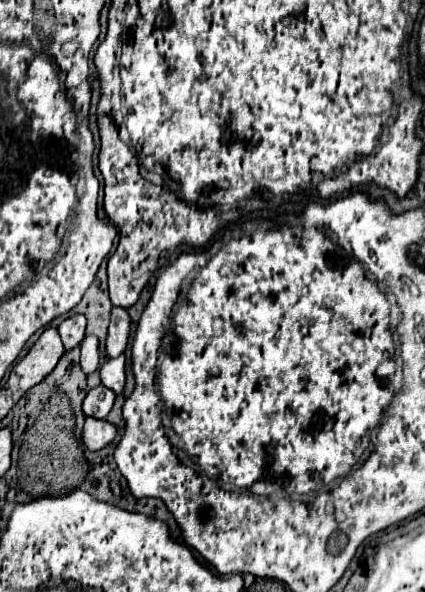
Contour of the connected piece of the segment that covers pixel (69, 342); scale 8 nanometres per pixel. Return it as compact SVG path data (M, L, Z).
M73 314L59 324L65 350L75 348L85 338L85 324L87 324L87 318L83 314Z

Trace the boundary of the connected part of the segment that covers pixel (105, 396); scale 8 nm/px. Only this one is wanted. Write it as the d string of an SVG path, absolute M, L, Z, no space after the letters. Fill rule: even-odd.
M97 386L93 390L89 390L87 398L83 400L83 412L85 416L97 416L97 418L105 418L115 402L115 394L113 390L109 390L107 386Z

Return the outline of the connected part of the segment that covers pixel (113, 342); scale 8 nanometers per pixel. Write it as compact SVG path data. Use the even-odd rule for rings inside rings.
M113 308L111 310L111 324L109 324L109 336L107 336L107 354L109 358L115 358L125 352L127 340L131 332L131 318L125 308Z

